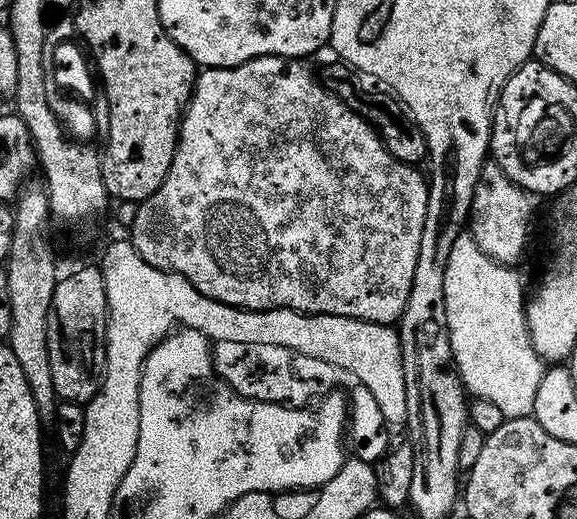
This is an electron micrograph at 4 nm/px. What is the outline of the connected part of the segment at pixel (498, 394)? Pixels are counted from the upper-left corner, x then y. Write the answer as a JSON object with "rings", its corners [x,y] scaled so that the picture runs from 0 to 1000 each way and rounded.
{"rings":[[[802,451],[790,459],[790,474],[783,474],[783,489],[776,489],[776,520],[773,522],[773,568],[787,574],[794,570],[794,609],[785,611],[785,626],[794,634],[808,632],[808,709],[804,701],[804,717],[811,726],[811,755],[821,767],[846,767],[846,775],[860,775],[860,782],[867,782],[867,790],[882,805],[887,802],[915,802],[924,796],[925,776],[929,775],[929,744],[936,744],[936,728],[943,715],[943,696],[929,682],[929,674],[919,657],[919,645],[912,634],[912,588],[908,584],[908,563],[905,570],[905,539],[891,526],[889,514],[875,509],[861,509],[853,497],[846,497],[846,489],[839,489],[839,482],[832,482],[832,474],[825,474],[825,466],[813,451]]]}

